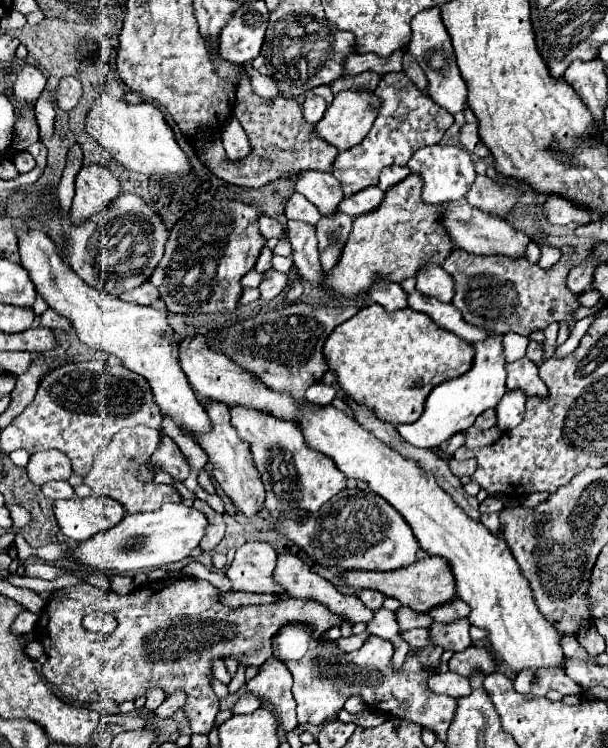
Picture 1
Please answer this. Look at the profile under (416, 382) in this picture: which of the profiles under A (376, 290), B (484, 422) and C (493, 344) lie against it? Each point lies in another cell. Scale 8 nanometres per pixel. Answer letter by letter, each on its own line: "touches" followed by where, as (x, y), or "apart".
A: touches (389, 310)
B: apart
C: touches (440, 384)

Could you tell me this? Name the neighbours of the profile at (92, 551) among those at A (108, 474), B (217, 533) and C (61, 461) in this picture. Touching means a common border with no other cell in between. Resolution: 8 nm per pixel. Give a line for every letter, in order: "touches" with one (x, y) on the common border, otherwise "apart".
A: touches (153, 510)
B: touches (207, 520)
C: apart

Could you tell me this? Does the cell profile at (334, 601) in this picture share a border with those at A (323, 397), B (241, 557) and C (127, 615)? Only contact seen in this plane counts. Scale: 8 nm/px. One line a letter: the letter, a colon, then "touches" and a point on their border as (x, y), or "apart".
A: apart
B: touches (276, 578)
C: touches (320, 602)

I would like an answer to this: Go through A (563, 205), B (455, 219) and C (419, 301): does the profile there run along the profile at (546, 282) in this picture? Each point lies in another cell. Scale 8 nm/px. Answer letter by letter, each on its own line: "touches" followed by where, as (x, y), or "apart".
A: apart
B: touches (489, 253)
C: touches (469, 322)

